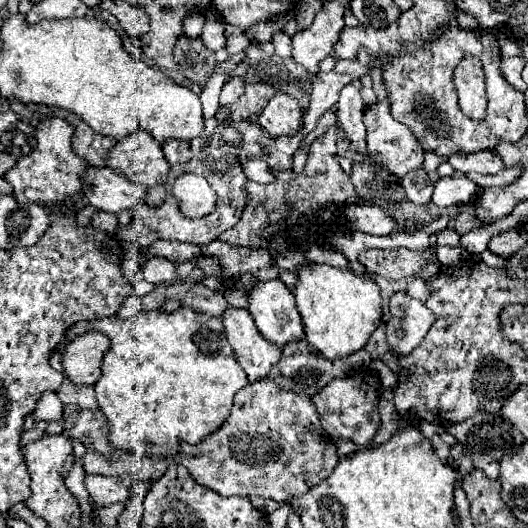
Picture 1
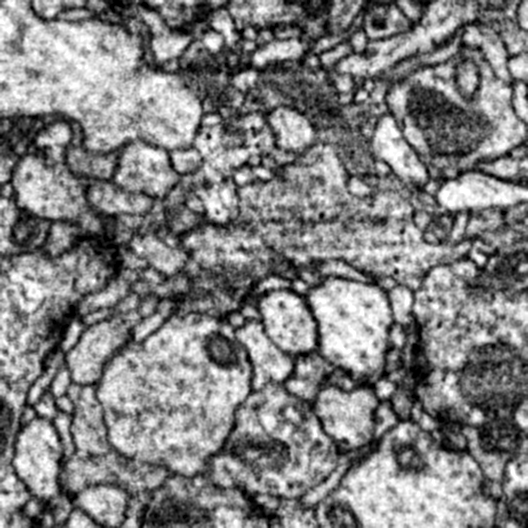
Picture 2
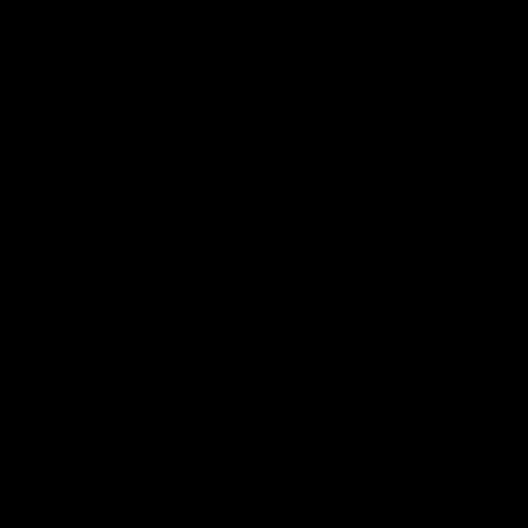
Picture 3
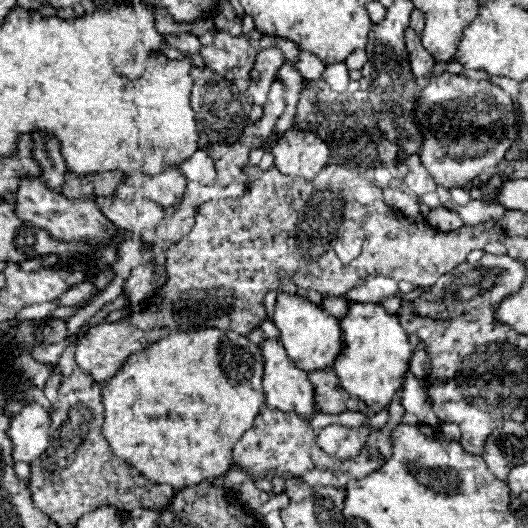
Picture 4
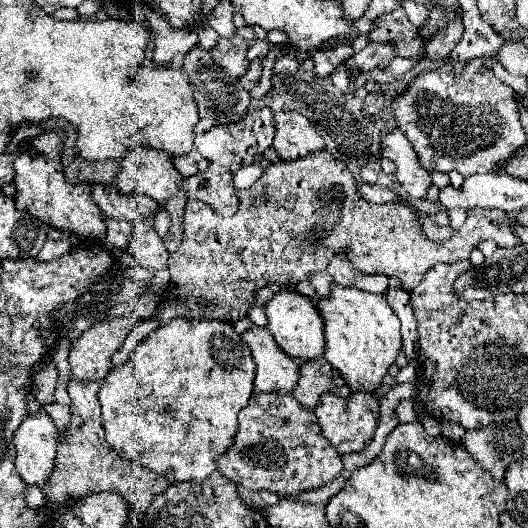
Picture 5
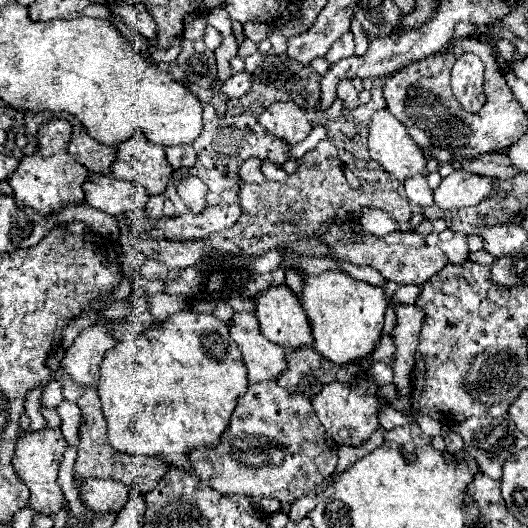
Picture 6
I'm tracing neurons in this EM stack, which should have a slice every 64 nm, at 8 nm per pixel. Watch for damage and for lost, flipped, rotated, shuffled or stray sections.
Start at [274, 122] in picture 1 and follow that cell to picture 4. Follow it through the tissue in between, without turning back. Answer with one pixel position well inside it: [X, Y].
[299, 154]

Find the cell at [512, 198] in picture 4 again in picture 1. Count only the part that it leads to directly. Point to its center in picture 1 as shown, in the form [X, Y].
[458, 189]

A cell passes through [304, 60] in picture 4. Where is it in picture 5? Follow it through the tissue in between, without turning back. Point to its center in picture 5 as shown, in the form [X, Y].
[326, 61]

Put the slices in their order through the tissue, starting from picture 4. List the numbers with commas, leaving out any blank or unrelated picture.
4, 5, 2, 6, 1

